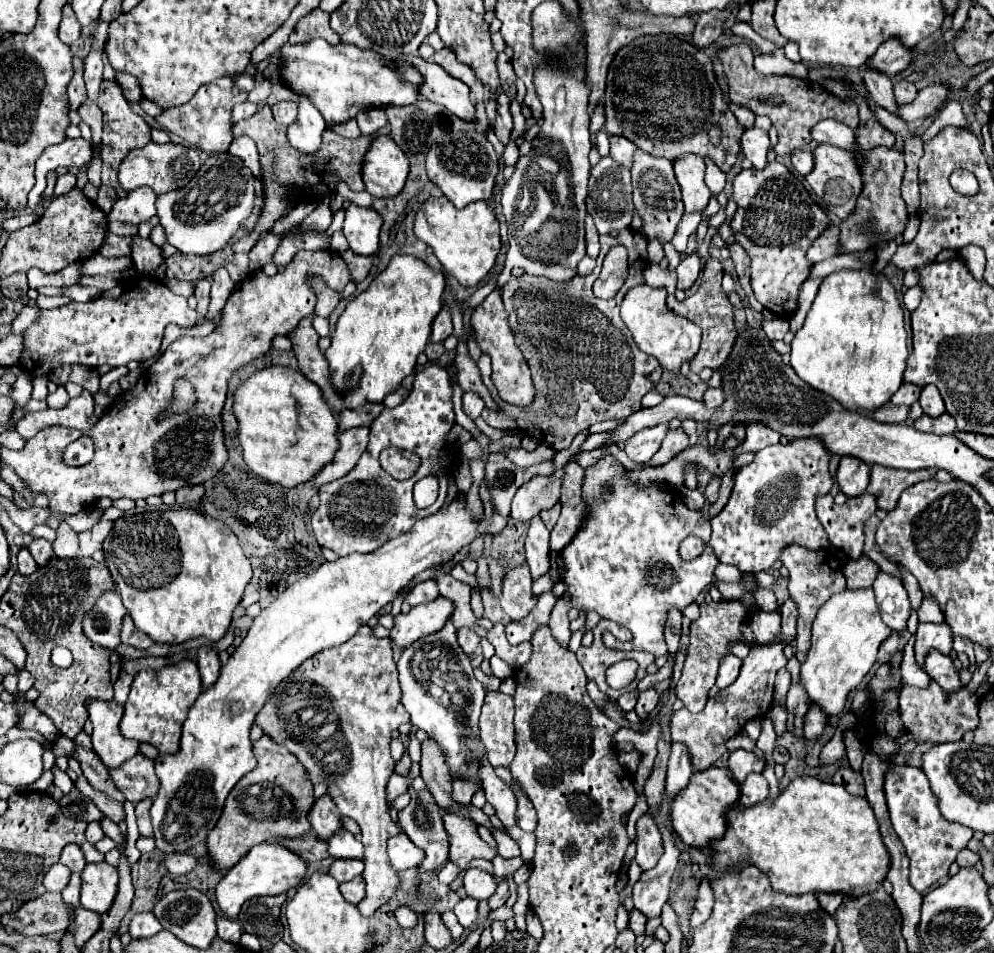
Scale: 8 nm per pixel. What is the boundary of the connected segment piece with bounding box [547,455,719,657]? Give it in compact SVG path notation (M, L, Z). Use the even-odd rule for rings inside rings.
M609 455L585 469L583 495L591 505L591 511L571 545L563 549L567 591L559 597L547 625L551 627L555 641L561 647L567 647L571 639L567 611L597 611L601 617L611 619L633 633L633 641L623 643L620 649L649 651L659 657L667 653L663 639L667 607L683 611L691 605L695 597L711 585L719 561L709 547L711 525L705 513L687 509L683 501L675 503L673 491L659 491L659 487L639 491L625 475L627 471ZM603 485L611 485L611 489L605 491ZM689 535L701 537L705 541L705 551L693 561L683 561L679 557L679 543Z

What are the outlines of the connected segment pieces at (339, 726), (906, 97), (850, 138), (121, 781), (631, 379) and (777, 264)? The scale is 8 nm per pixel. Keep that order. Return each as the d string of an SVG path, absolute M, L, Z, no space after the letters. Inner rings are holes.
M369 625L359 627L357 635L353 635L347 643L323 649L319 655L313 655L305 663L301 663L291 675L291 685L297 687L277 687L263 709L257 713L255 723L269 735L275 743L283 745L293 753L299 763L307 769L313 783L325 783L329 787L329 795L339 807L341 815L351 817L359 823L363 845L365 845L365 871L363 879L367 883L367 897L357 905L361 915L371 917L381 905L395 897L395 891L401 885L397 871L391 867L387 857L387 841L389 837L399 833L399 827L393 823L391 815L387 813L385 803L385 785L393 773L395 761L389 753L391 733L399 729L401 723L409 721L407 711L399 703L399 679L397 667L393 661L393 649L389 639L377 639Z
M901 79L893 87L893 95L895 95L897 103L911 103L911 99L915 99L915 95L917 95L917 89L913 83Z
M825 119L817 123L811 133L817 143L829 143L839 149L851 149L855 143L855 131L835 119Z
M137 753L133 759L127 759L123 767L109 769L109 775L115 787L125 795L127 801L139 803L141 799L155 797L159 791L159 779L153 769L153 761Z
M627 227L619 231L617 237L601 235L597 267L585 277L573 277L565 283L555 283L547 277L535 277L527 273L521 277L511 277L501 287L501 295L505 311L509 313L509 325L513 329L513 335L517 337L517 345L521 347L525 357L533 359L529 361L529 365L537 367L537 373L533 373L533 385L537 389L535 409L509 407L509 411L505 411L505 403L497 395L497 389L491 381L491 359L483 355L477 367L481 369L483 383L501 407L501 411L497 413L483 409L481 417L485 419L485 423L501 431L517 429L529 437L541 435L547 441L547 447L561 451L571 445L571 441L577 433L581 433L581 429L607 419L623 419L633 411L639 411L641 397L655 387L649 375L653 369L659 367L659 363L655 363L655 359L645 355L635 345L631 331L619 317L619 305L631 287L645 283L643 271L647 265L647 239L639 231ZM617 243L629 249L629 259L639 259L639 271L637 263L633 263L629 267L629 277L619 289L619 293L613 299L603 301L593 295L591 287L601 273L603 257L607 255L609 247Z
M779 161L767 163L765 169L743 169L733 179L733 199L737 201L737 211L733 215L731 229L735 235L735 243L745 247L745 251L751 257L751 285L755 297L759 303L765 303L763 307L775 313L777 317L789 319L797 309L799 287L811 275L813 261L807 259L807 249L831 225L831 219L815 203L805 185Z

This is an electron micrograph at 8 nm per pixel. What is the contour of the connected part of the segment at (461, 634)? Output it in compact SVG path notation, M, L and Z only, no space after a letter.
M459 629L459 631L457 631L457 641L459 641L461 649L463 649L467 655L471 655L471 653L475 651L475 647L479 645L481 639L479 639L473 631L469 631L469 629Z

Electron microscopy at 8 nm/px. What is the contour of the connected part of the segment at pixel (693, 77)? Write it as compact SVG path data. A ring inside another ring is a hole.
M675 35L639 37L633 47L639 47L639 57L629 57L633 49L623 47L609 67L607 89L603 95L607 133L623 135L647 153L671 161L687 153L703 159L707 157L727 173L737 161L743 127L723 101L721 87L717 99L717 79L711 59L701 49ZM715 123L721 127L719 145L713 145L709 139L709 129Z

